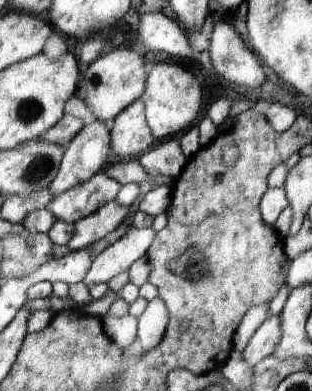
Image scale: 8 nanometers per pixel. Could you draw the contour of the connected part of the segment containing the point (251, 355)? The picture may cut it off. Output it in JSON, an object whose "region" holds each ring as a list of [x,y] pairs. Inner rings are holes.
{"region":[[[280,314],[269,316],[247,342],[241,355],[253,368],[264,357],[274,353],[282,337],[282,317]]]}

